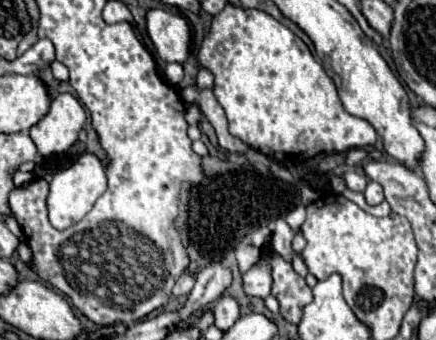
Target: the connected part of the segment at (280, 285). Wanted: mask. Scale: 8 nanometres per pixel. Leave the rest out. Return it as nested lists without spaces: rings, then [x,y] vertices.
[[[267,254],[267,260],[273,268],[273,290],[271,290],[271,294],[281,304],[281,316],[291,324],[299,324],[303,306],[307,302],[311,302],[311,288],[293,270],[291,262],[285,262],[277,254]]]

